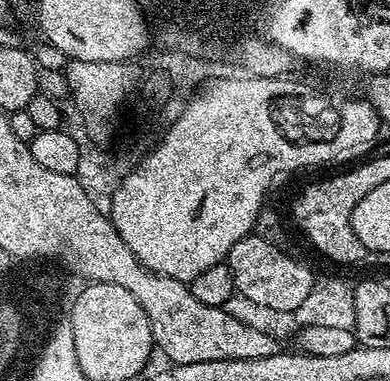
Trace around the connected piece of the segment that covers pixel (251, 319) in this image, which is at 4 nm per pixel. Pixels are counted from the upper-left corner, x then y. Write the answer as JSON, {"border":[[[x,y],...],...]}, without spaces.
{"border":[[[330,277],[327,281],[319,280],[312,287],[312,291],[308,295],[308,299],[304,299],[304,303],[300,303],[300,307],[296,307],[293,313],[276,311],[264,307],[264,303],[255,303],[252,299],[248,299],[248,295],[235,291],[228,299],[228,303],[224,306],[226,313],[234,319],[244,323],[245,326],[262,331],[274,337],[281,337],[292,320],[295,326],[302,328],[304,326],[318,327],[344,327],[350,329],[355,319],[354,311],[354,285],[351,282],[341,281],[338,277]]]}

